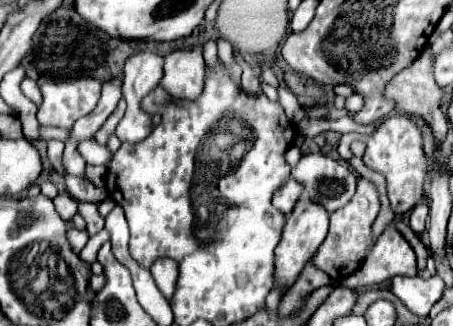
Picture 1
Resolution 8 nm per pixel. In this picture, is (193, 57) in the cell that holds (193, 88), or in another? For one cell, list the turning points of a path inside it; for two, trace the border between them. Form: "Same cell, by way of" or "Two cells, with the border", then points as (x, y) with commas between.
Same cell, by way of (189, 86)

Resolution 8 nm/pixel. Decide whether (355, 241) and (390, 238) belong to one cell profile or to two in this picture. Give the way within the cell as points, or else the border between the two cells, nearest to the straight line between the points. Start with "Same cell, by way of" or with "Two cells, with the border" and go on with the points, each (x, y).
Two cells, with the border (338, 282), (345, 280), (363, 264), (373, 243)

